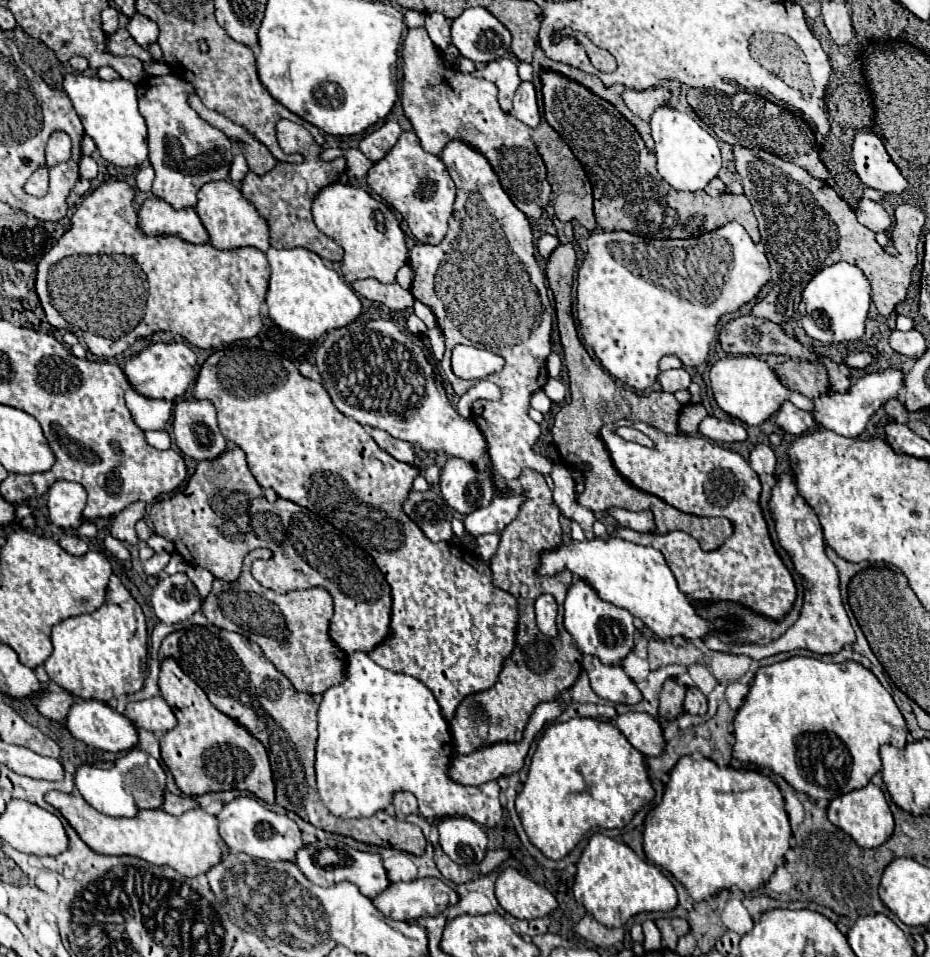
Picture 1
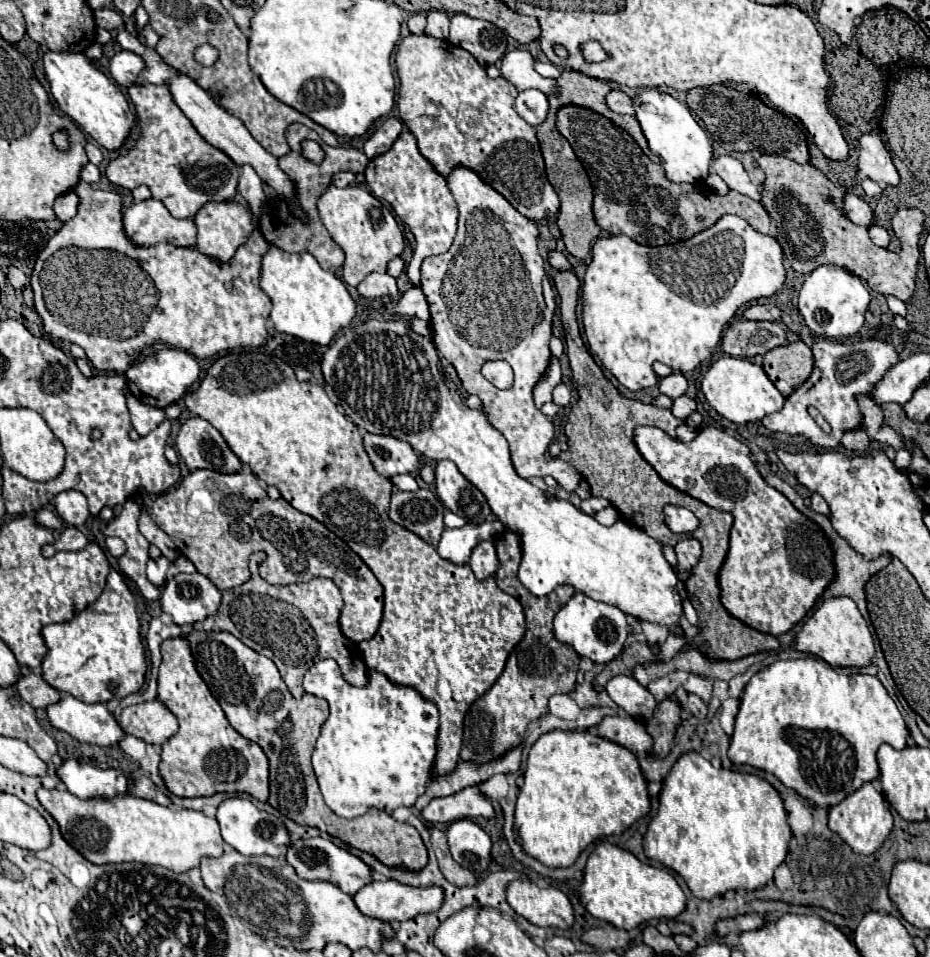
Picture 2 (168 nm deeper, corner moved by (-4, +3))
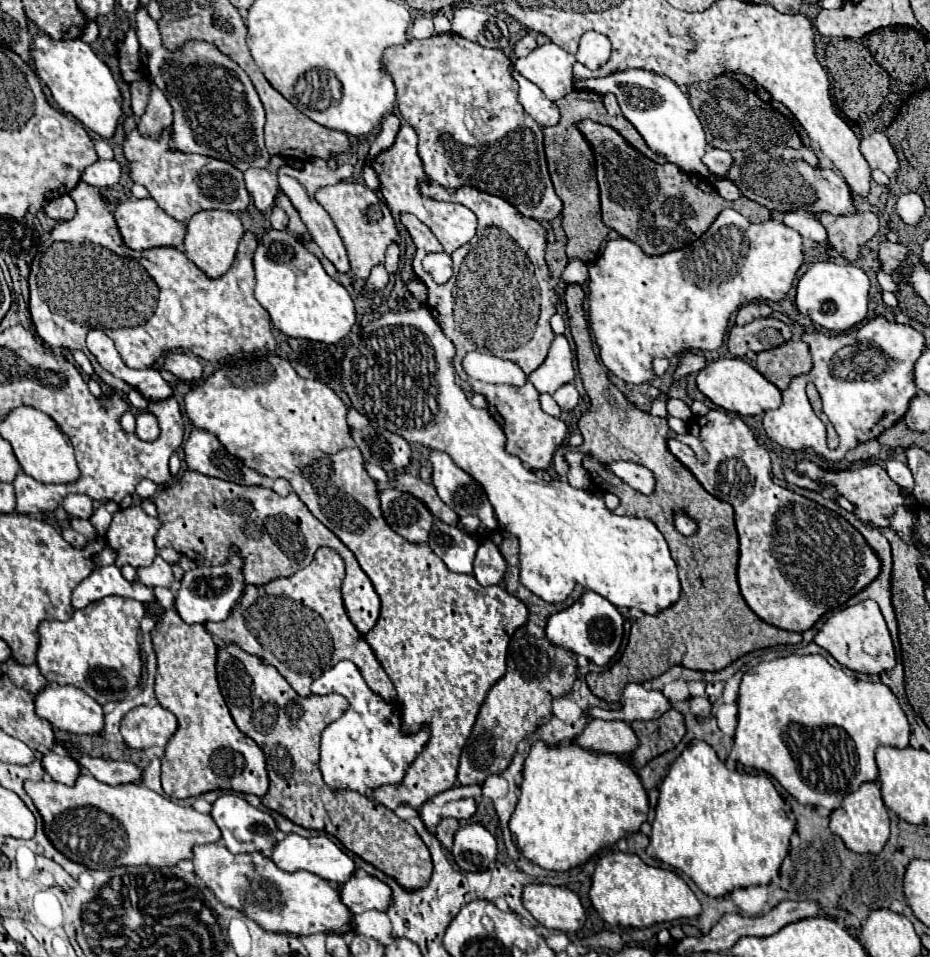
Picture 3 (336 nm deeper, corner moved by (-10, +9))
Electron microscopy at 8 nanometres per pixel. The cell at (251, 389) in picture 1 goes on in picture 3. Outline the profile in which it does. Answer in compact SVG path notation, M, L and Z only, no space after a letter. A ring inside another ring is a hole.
M267 355L225 363L201 387L195 387L185 395L185 411L193 427L215 433L225 449L239 457L247 467L271 479L287 479L307 509L355 553L361 569L369 575L381 597L379 621L365 635L365 641L371 645L375 657L395 685L401 703L403 731L415 733L427 723L431 727L431 737L421 755L411 763L403 783L375 789L373 799L387 809L395 809L401 803L421 807L433 795L453 787L457 783L459 755L473 729L479 707L485 701L487 691L507 669L505 659L513 631L523 627L529 619L525 603L499 585L481 587L473 575L457 575L449 571L445 563L429 551L429 545L409 543L385 523L377 481L365 471L365 459L353 443L345 403L325 383L299 377L287 359Z

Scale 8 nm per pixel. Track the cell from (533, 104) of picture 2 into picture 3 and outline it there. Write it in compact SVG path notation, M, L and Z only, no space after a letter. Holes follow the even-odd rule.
M516 70L512 71L512 75L517 83L519 83L519 103L523 105L523 109L539 125L543 125L543 127L555 125L559 121L559 109L557 109L557 105L553 101L549 101L537 85L533 85L531 81L527 81Z

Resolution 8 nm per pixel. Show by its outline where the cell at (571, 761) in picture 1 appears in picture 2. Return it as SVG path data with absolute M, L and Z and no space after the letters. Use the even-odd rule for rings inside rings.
M551 731L541 735L529 749L527 769L523 775L525 783L519 789L515 807L515 831L521 841L521 849L545 867L571 867L579 853L609 835L621 835L637 819L649 813L647 783L639 769L635 755L621 745L611 745L589 731Z

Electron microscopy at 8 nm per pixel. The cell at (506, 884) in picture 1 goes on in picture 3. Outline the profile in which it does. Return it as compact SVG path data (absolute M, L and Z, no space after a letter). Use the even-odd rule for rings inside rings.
M529 885L523 891L523 907L547 929L575 933L585 923L585 909L567 887Z

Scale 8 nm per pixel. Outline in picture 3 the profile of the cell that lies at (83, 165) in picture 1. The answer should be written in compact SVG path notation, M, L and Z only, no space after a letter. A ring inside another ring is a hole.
M99 159L85 169L81 181L93 187L113 187L119 181L119 177L121 177L121 167L117 161Z

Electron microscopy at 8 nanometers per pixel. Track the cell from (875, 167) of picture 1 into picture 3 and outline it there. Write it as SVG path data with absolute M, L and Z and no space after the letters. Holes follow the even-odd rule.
M873 133L861 139L861 153L871 169L881 169L885 175L895 175L899 171L899 159L891 147L885 133Z

